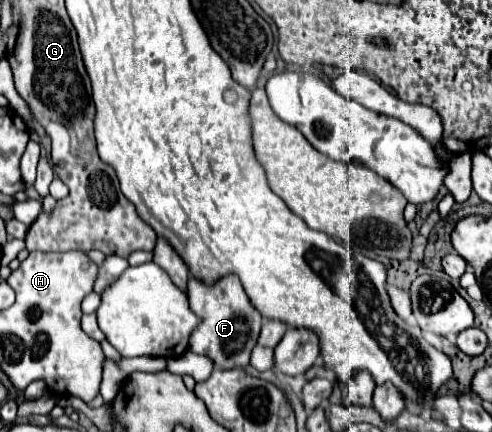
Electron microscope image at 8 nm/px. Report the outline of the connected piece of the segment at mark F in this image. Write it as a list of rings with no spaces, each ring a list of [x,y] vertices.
[[[234,274],[222,276],[214,284],[206,284],[194,276],[188,280],[188,300],[190,308],[202,318],[202,324],[192,332],[188,350],[196,354],[210,356],[216,366],[222,368],[238,368],[248,364],[250,350],[258,342],[260,326],[262,326],[262,314],[250,304],[250,298],[246,296],[242,282]]]

